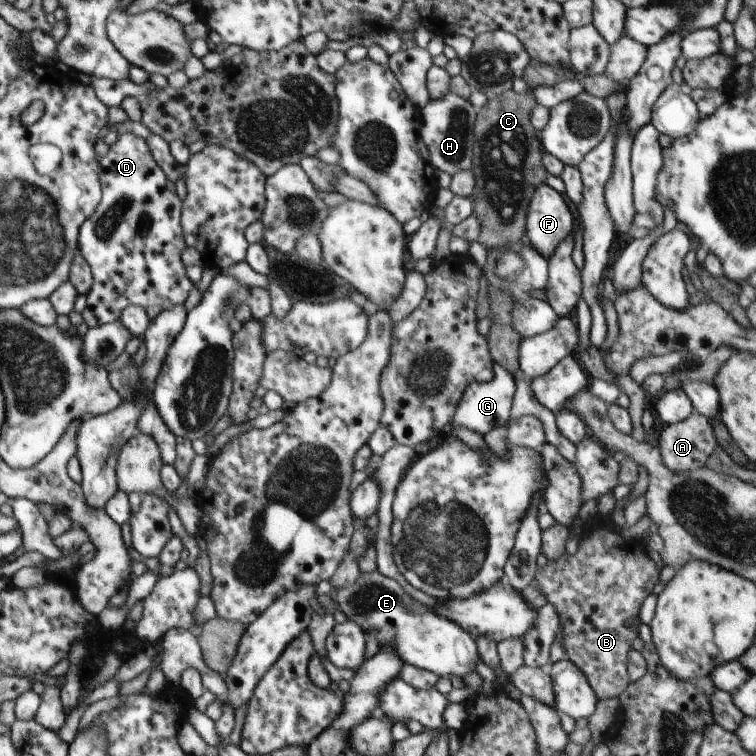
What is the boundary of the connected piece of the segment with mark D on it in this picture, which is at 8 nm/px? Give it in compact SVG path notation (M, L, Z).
M132 133L120 134L99 163L102 196L92 216L80 227L78 237L78 250L91 266L93 274L86 307L81 312L89 328L118 321L121 312L130 305L145 309L150 306L167 309L172 308L172 305L182 304L186 302L194 285L186 274L181 257L187 246L181 225L183 202L176 194L175 184L168 180L164 171L155 163L145 139Z

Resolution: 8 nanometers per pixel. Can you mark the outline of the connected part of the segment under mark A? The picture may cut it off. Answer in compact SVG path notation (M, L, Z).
M694 409L688 418L664 428L658 447L672 472L685 473L706 467L717 442L710 420Z

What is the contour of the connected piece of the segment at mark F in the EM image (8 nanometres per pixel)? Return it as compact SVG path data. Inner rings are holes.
M538 185L533 192L526 219L526 232L532 248L546 260L556 247L572 234L574 216L570 206L554 188Z

